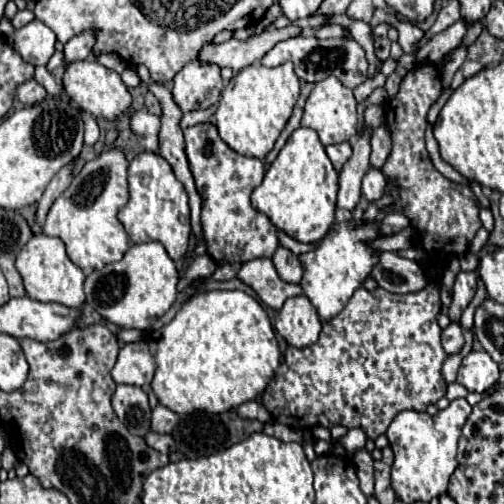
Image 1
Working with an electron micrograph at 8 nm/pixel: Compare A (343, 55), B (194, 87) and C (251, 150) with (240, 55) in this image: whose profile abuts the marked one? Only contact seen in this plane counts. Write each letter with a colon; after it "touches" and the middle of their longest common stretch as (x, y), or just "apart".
A: touches (275, 44)
B: touches (209, 62)
C: touches (246, 66)

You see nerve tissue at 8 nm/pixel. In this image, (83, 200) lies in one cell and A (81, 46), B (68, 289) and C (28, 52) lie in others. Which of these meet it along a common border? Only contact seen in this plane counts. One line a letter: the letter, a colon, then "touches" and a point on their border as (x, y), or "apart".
A: apart
B: touches (65, 251)
C: apart

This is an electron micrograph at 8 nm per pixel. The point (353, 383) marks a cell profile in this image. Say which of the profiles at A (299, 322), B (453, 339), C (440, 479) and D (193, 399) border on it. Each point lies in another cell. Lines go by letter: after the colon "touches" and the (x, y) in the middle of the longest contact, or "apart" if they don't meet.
A: touches (311, 344)
B: touches (441, 343)
C: touches (400, 412)
D: touches (269, 382)

